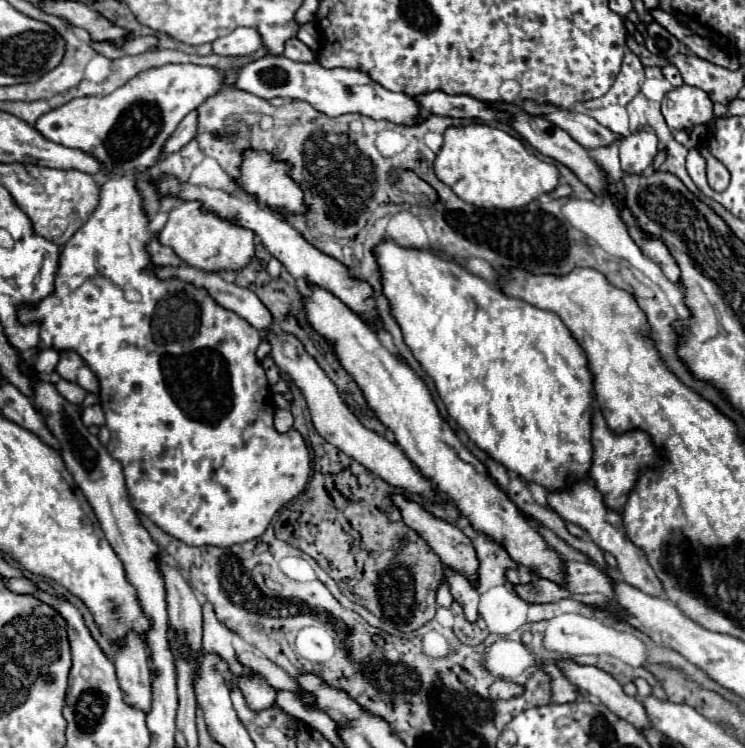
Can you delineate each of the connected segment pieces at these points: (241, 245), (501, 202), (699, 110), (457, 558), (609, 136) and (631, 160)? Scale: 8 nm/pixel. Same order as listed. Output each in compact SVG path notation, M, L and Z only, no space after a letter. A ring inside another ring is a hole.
M180 202L178 208L170 210L164 230L158 234L162 246L170 246L174 254L188 266L206 272L236 272L250 264L254 256L254 234L252 230L238 228L216 214L200 210L200 202Z
M488 124L448 128L444 132L444 146L434 162L434 172L464 202L498 210L526 206L542 194L552 192L560 180L560 172L554 164L536 158L518 138Z
M684 84L668 92L666 100L662 102L662 116L674 130L690 130L698 124L710 130L710 124L716 120L712 106L714 104L704 90ZM668 102L672 102L672 108Z
M396 498L396 502L400 502L404 522L408 526L412 526L412 530L420 530L420 534L424 534L424 540L432 546L432 550L436 550L436 554L440 554L444 566L462 574L476 588L478 586L478 558L476 558L476 550L474 550L470 538L464 536L464 532L460 528L456 528L448 522L440 522L438 518L432 518L432 514L428 514L422 506L416 506L416 502L408 502L408 498Z
M522 102L522 108L528 114L544 116L552 124L560 126L584 148L610 146L610 144L614 144L616 140L622 138L620 134L598 124L594 118L590 118L586 114L578 114L578 112L572 112L572 110L560 110L560 108L550 106L550 104L536 104L536 102Z
M640 130L622 138L619 148L621 168L628 174L642 174L658 152L658 138L650 130Z

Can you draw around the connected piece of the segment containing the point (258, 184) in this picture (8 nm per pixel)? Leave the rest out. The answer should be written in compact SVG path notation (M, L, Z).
M242 150L242 162L240 162L240 178L238 178L238 186L244 194L256 198L256 202L270 206L270 208L278 208L286 214L308 214L310 206L304 202L304 192L300 188L300 184L296 180L292 180L292 176L288 174L292 170L292 166L284 160L278 160L272 152L266 150Z

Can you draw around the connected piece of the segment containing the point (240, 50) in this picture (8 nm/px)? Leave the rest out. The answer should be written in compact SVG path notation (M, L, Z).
M236 28L232 34L212 42L212 52L218 56L250 56L262 46L260 34L252 28Z

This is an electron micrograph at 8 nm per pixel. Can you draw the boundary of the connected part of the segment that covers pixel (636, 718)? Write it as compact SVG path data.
M570 660L558 662L558 666L562 668L564 676L570 678L578 686L580 694L590 694L592 698L598 698L616 716L620 716L622 720L632 724L636 730L650 728L650 718L648 718L644 704L638 702L634 696L624 694L622 686L610 674L606 674L604 670L600 670L596 666L580 666Z

